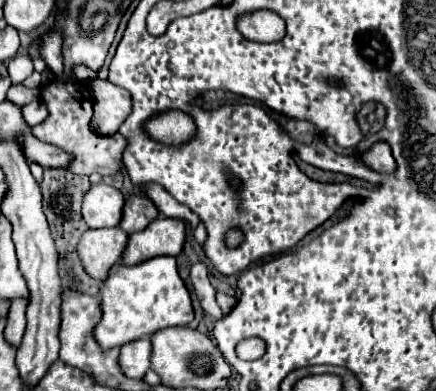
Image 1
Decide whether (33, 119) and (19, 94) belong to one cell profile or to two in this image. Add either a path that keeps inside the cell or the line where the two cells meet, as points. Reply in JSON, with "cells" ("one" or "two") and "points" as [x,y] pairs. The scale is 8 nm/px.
{"cells":"two","points":[[21,107],[24,107],[26,104],[29,104],[30,102],[33,102],[34,100],[37,100],[39,97],[41,97]]}

